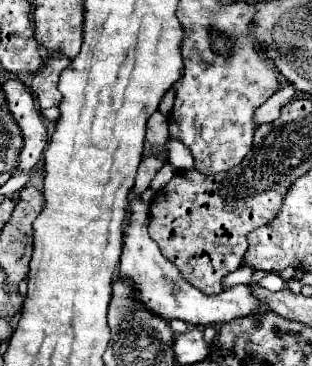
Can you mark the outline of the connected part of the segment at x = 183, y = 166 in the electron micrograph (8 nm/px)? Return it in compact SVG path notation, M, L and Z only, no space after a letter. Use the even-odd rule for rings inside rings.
M172 141L172 143L168 145L168 149L170 149L168 161L170 161L176 169L180 169L180 171L188 171L188 169L194 167L192 153L190 153L180 141Z

